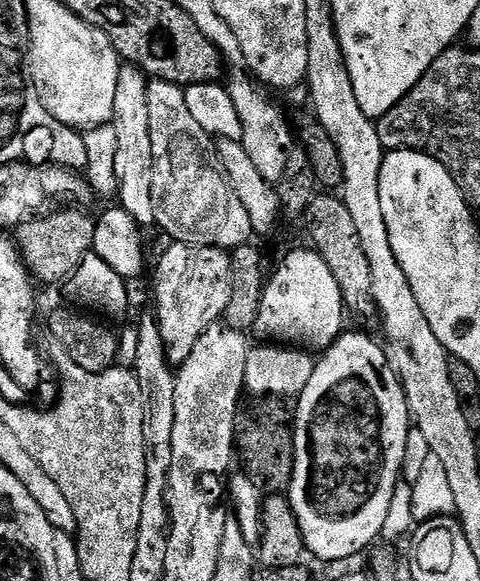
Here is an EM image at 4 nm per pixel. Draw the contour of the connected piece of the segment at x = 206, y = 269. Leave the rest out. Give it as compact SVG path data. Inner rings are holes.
M173 242L172 247L164 251L164 256L156 263L156 322L160 324L160 333L168 361L179 365L190 357L190 349L198 345L198 337L207 329L209 323L219 320L230 305L232 296L232 257L222 247L189 247L186 243Z

